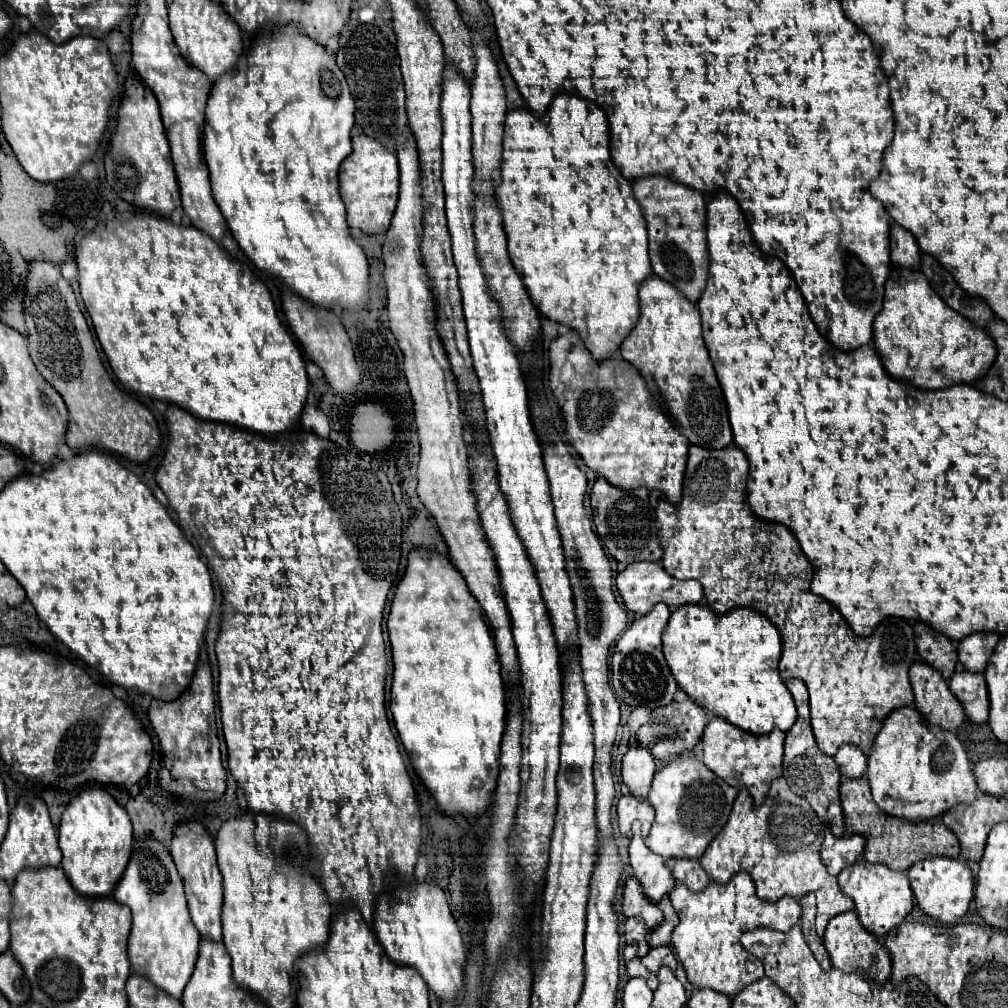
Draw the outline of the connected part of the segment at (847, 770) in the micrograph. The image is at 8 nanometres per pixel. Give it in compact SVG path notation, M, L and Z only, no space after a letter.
M843 744L839 748L839 752L835 754L835 762L837 762L841 774L845 774L849 778L863 776L865 768L867 768L867 756L863 754L863 750L855 748L853 744Z

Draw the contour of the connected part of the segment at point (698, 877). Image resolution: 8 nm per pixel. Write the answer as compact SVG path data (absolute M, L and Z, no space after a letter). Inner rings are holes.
M669 858L667 866L671 868L673 878L693 892L699 892L709 884L709 876L697 858Z

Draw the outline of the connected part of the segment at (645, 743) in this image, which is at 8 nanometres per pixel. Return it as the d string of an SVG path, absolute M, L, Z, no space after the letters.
M687 698L685 702L671 702L663 708L655 710L655 720L643 724L637 730L637 740L643 748L649 748L649 752L657 758L657 760L667 760L667 758L675 758L683 752L691 752L697 742L703 736L703 730L707 726L707 710L703 706L699 706L695 700Z

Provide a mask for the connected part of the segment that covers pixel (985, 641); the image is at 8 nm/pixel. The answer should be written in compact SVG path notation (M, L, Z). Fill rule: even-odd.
M979 632L979 634L965 636L957 648L959 662L969 672L983 672L997 642L999 642L999 634L995 632L985 632L985 634Z

